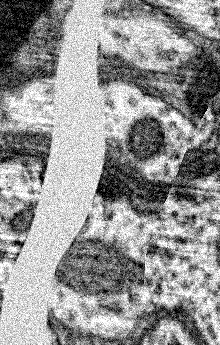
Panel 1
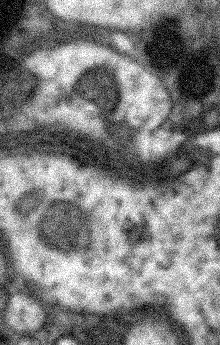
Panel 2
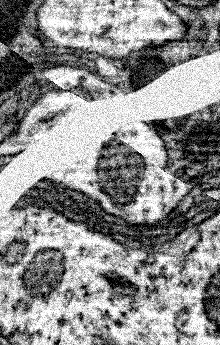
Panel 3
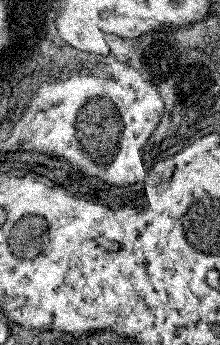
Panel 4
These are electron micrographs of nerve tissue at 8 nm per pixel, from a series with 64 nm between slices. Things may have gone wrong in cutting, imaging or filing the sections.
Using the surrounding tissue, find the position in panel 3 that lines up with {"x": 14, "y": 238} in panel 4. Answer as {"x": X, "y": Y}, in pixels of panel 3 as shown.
{"x": 29, "y": 274}

